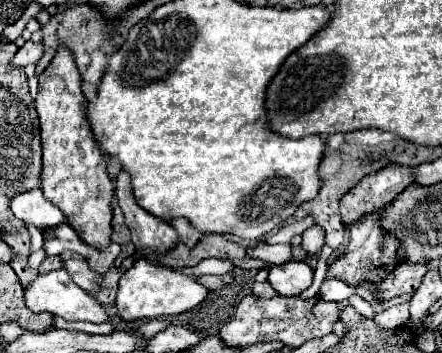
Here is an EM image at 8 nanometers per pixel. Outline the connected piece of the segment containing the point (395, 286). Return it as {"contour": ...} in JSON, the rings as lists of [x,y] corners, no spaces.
{"contour":[[[402,263],[398,265],[398,269],[394,269],[394,273],[390,273],[390,277],[374,283],[376,289],[372,291],[372,295],[376,301],[390,301],[400,295],[412,295],[420,287],[426,271],[426,263]]]}

